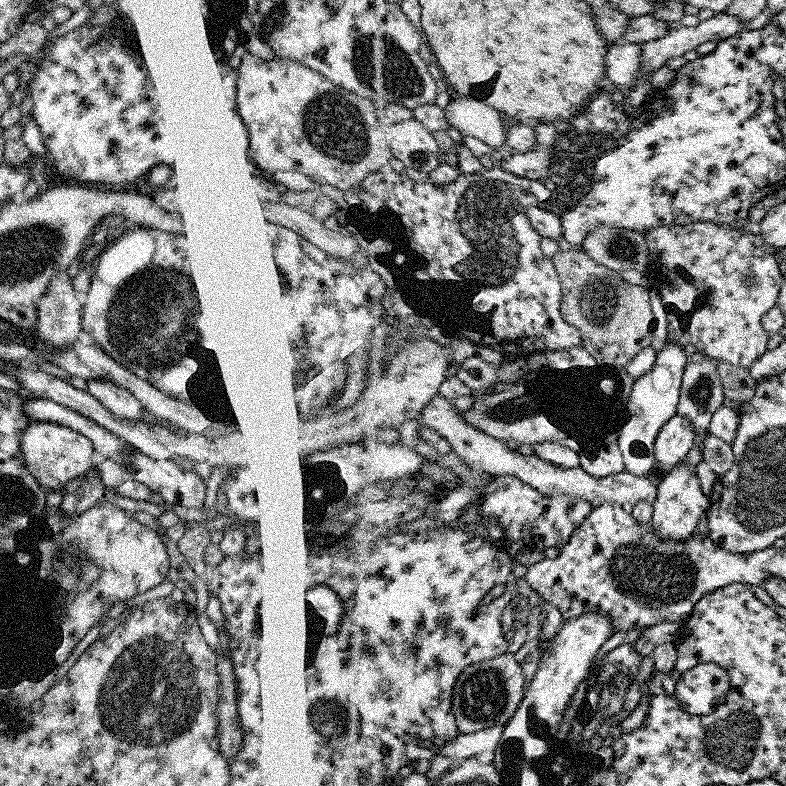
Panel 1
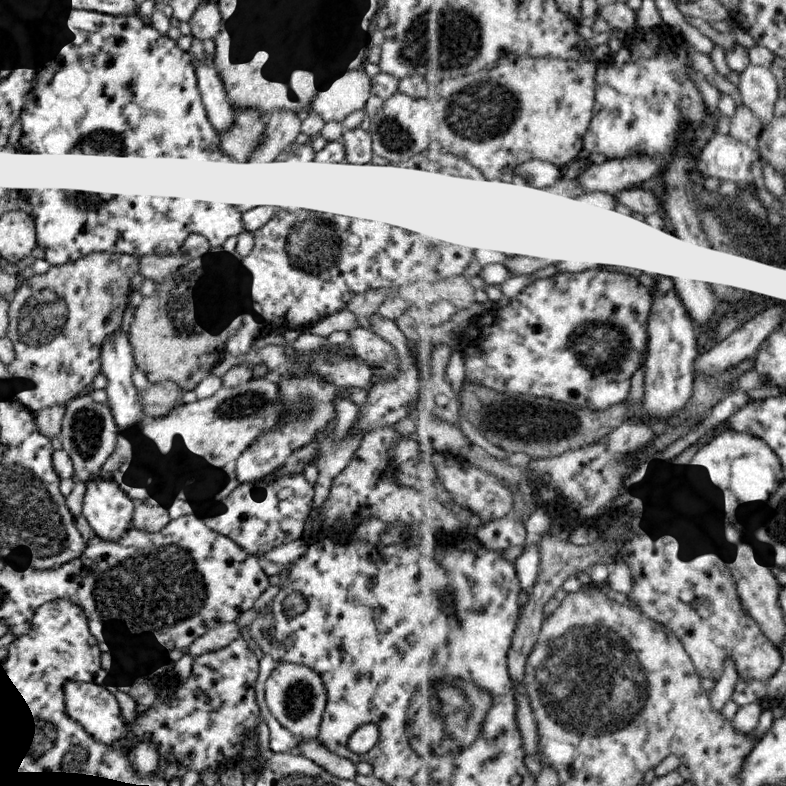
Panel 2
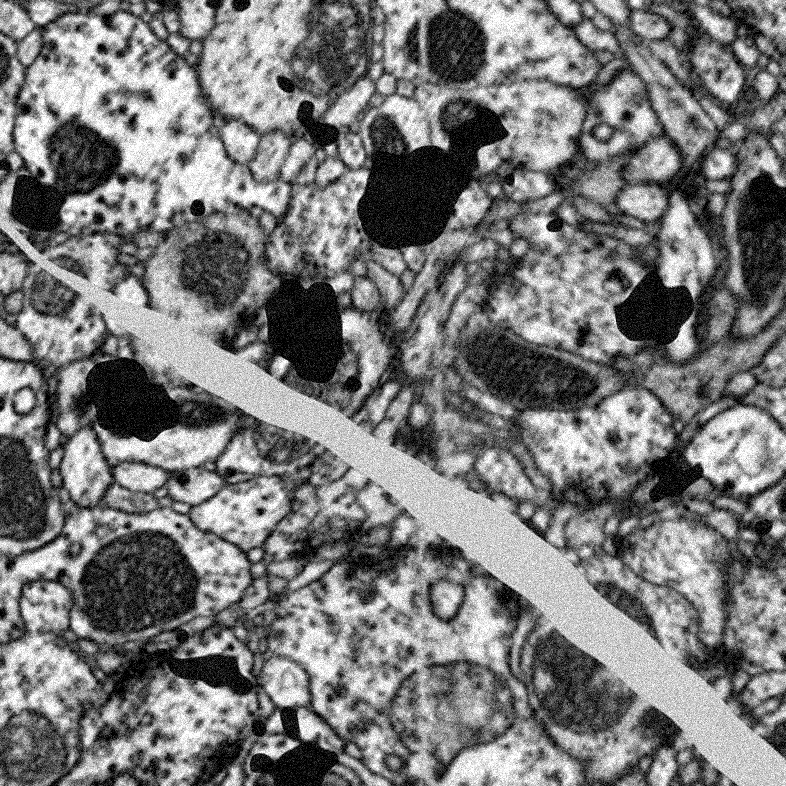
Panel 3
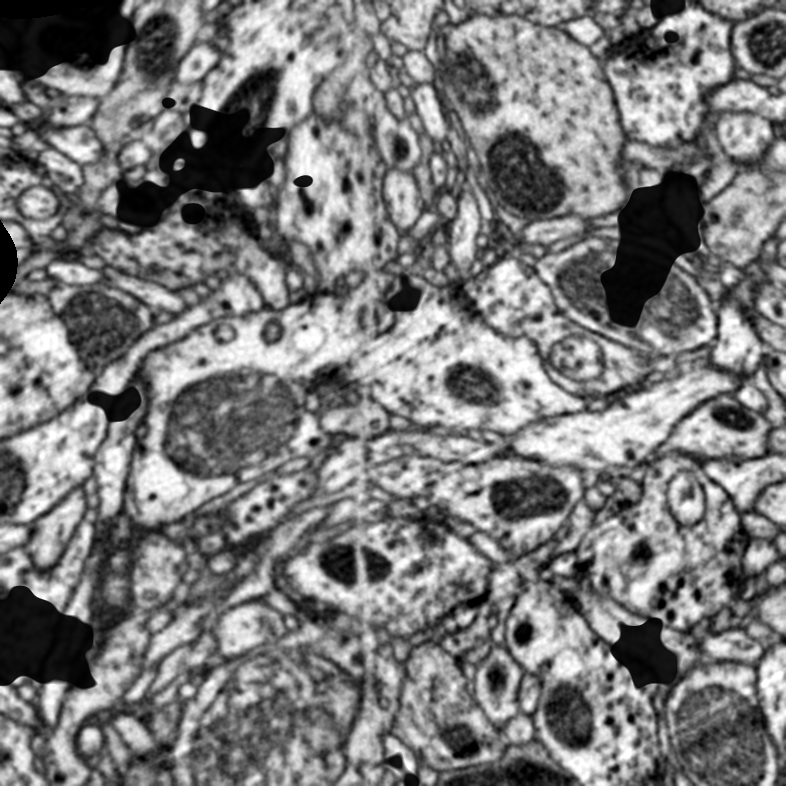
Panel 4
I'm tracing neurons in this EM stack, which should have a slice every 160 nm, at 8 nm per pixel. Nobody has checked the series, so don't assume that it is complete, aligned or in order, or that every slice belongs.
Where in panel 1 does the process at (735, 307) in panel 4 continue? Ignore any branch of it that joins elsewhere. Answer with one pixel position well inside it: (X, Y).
(678, 504)

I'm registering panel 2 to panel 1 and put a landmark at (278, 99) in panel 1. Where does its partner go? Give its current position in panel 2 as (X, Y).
(549, 89)

